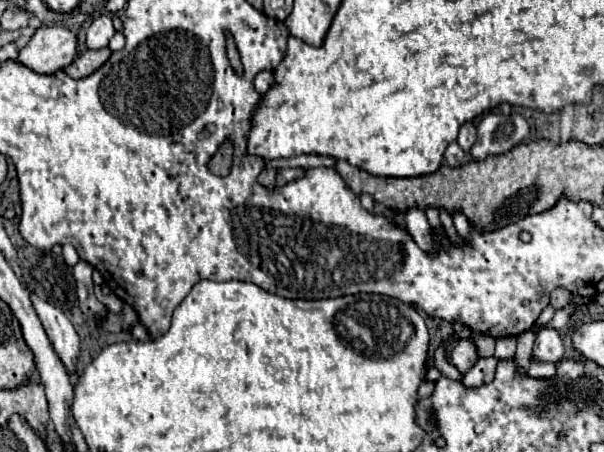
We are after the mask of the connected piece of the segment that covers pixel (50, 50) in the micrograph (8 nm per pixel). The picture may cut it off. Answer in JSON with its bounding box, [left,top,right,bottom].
[18,27,78,73]

